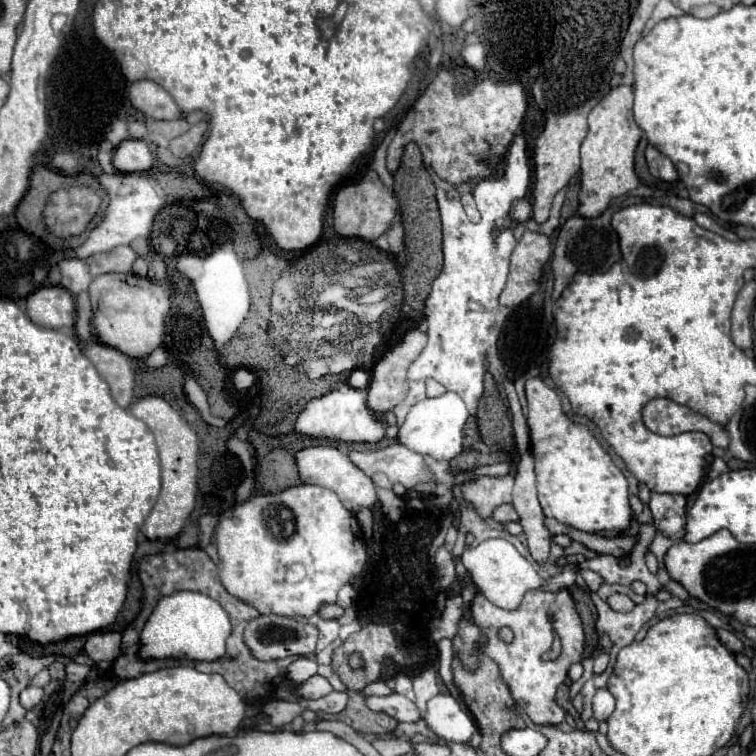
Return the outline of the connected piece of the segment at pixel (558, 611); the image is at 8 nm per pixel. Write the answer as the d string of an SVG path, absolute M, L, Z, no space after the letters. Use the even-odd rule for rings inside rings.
M535 588L525 594L525 600L519 610L509 612L509 610L497 608L477 590L475 602L471 602L471 616L487 632L489 642L483 648L483 652L491 660L495 660L497 666L501 668L501 676L507 682L513 700L527 712L527 716L535 724L549 724L549 726L561 724L565 720L565 710L559 708L555 700L555 692L565 682L569 666L575 662L583 662L583 648L585 648L585 634L583 634L581 618L575 610L571 592L567 588L561 588L557 592ZM505 626L511 628L515 634L515 640L511 644L505 644L499 638L499 628L505 628ZM555 634L559 636L563 646L561 656L557 660L545 662L541 654L549 650Z

